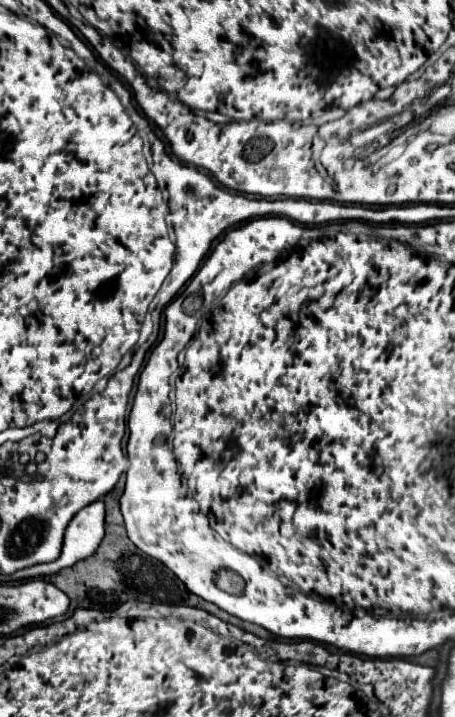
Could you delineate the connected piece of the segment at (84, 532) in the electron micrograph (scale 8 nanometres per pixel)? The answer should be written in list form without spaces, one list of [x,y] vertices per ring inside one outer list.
[[[96,499],[88,507],[80,509],[68,523],[64,533],[62,555],[56,561],[44,565],[32,565],[24,571],[14,573],[12,579],[20,581],[20,579],[42,577],[58,573],[64,567],[72,567],[74,563],[90,557],[98,549],[102,539],[104,539],[104,499]]]

